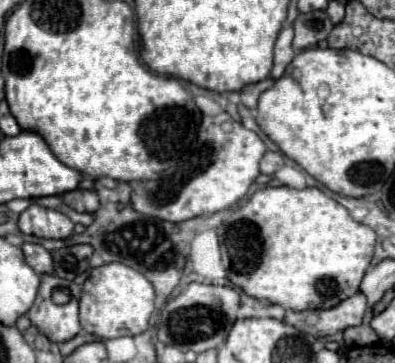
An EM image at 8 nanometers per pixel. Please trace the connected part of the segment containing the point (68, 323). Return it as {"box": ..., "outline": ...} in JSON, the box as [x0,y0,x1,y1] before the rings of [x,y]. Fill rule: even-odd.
{"box":[27,274,81,342],"outline":[[[45,274],[37,292],[37,300],[27,312],[33,326],[37,326],[51,342],[67,342],[81,334],[79,322],[79,288],[75,282],[61,280],[59,276]],[[55,288],[69,288],[71,300],[67,304],[55,304],[51,294]]]}

